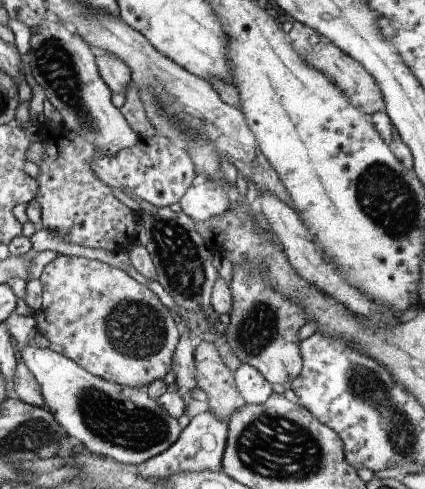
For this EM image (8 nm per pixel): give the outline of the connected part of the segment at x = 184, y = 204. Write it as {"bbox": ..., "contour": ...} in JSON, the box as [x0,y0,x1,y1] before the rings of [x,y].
{"bbox":[180,173,231,221],"contour":[[[198,173],[182,200],[180,208],[184,214],[197,221],[207,221],[222,216],[230,206],[231,200],[218,179],[209,179]]]}

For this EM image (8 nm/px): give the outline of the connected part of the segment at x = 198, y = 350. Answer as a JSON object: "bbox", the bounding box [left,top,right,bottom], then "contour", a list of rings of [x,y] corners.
{"bbox":[195,341,246,422],"contour":[[[198,341],[195,348],[196,384],[209,396],[209,411],[229,422],[229,418],[246,404],[238,390],[235,375],[219,353],[218,344]]]}

